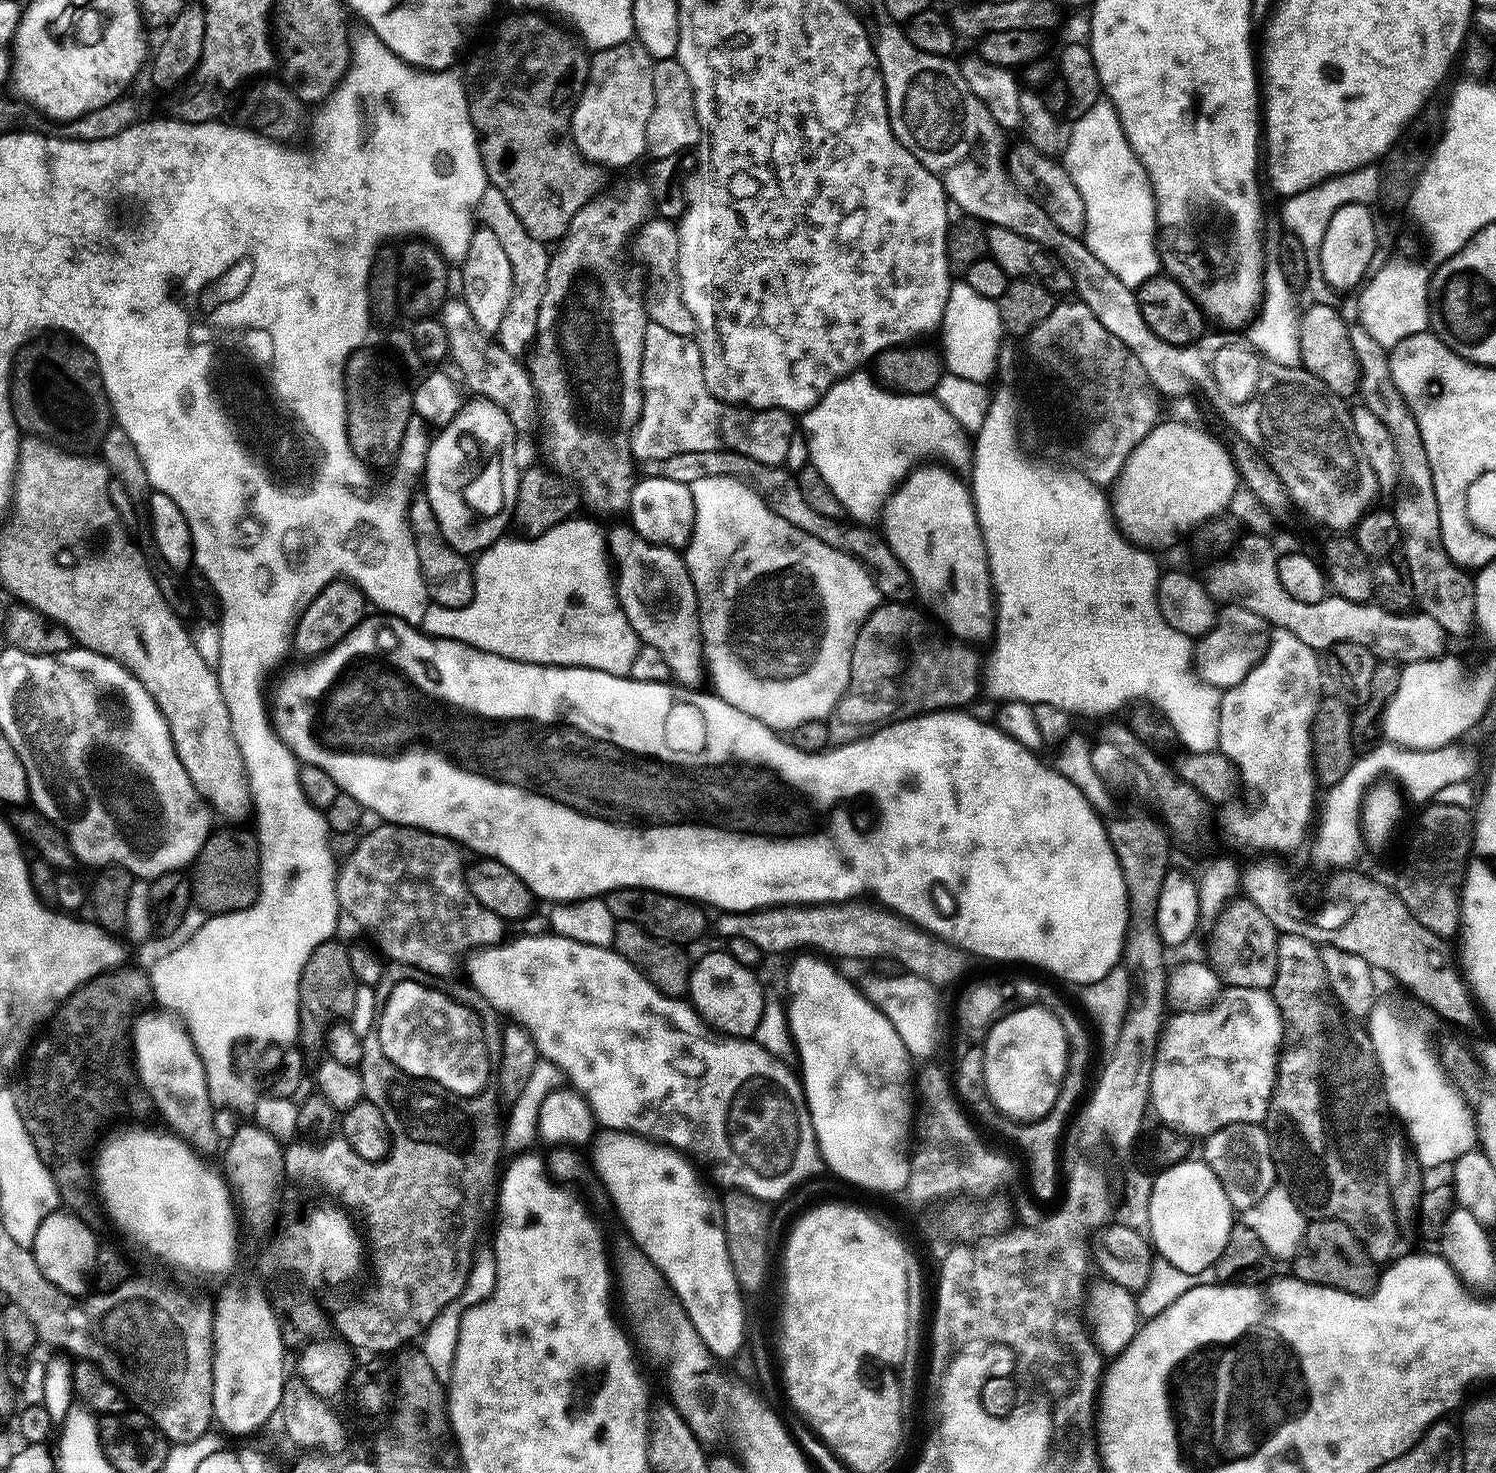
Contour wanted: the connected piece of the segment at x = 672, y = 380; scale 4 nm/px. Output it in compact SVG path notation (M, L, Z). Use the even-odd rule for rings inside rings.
M645 323L640 389L644 391L644 405L640 411L640 420L632 431L632 455L637 461L665 460L674 458L674 454L686 454L690 450L722 448L729 452L746 454L746 458L754 458L763 464L780 466L785 463L784 459L792 448L793 413L781 408L754 409L728 404L724 400L719 400L714 394L710 394L702 370L699 343L682 334L674 334L674 330L666 330L666 326Z

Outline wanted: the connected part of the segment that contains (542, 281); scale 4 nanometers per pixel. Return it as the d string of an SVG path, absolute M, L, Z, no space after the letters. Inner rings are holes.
M488 186L485 187L478 205L478 216L494 234L498 234L498 242L502 242L502 250L506 250L506 258L510 258L512 267L512 301L508 307L508 315L502 318L498 342L511 356L520 358L529 351L530 345L535 341L540 320L540 303L544 300L548 282L548 262L550 252L541 241L536 240L518 222L518 214L510 210L510 202L502 194L502 190Z

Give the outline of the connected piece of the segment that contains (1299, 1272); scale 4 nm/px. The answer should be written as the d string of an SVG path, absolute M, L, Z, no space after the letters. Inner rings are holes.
M1316 1218L1304 1229L1304 1242L1294 1257L1294 1275L1307 1284L1333 1288L1355 1296L1369 1296L1380 1283L1381 1269L1350 1226L1341 1220Z

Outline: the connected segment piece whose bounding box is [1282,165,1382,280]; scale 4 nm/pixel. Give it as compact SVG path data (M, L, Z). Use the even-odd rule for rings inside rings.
M1368 165L1365 168L1348 172L1346 175L1332 177L1312 188L1307 188L1298 195L1289 196L1283 201L1282 220L1287 227L1285 229L1291 235L1296 236L1306 250L1310 280L1322 273L1320 248L1334 212L1342 205L1352 202L1367 205L1375 203L1379 199L1381 179L1379 167Z

